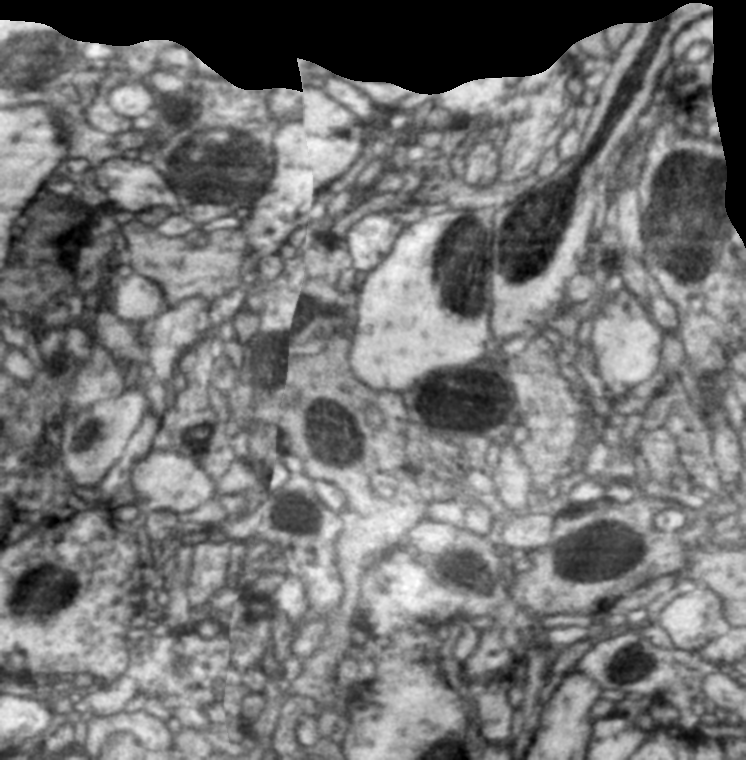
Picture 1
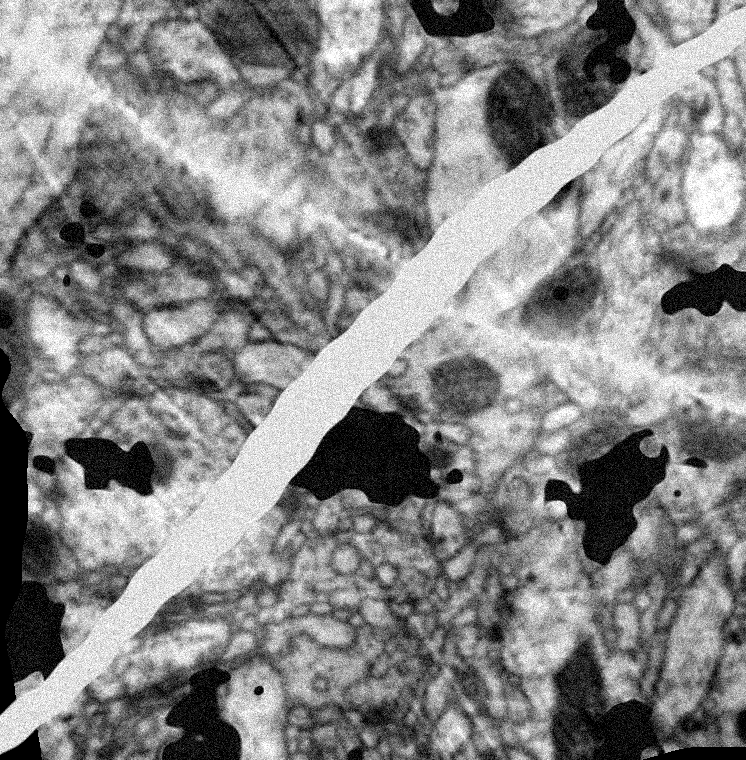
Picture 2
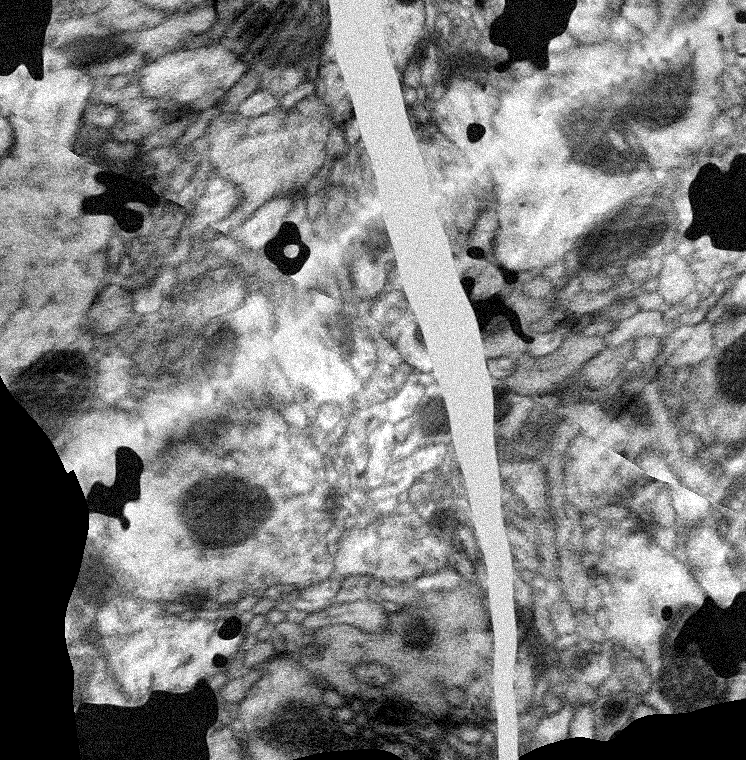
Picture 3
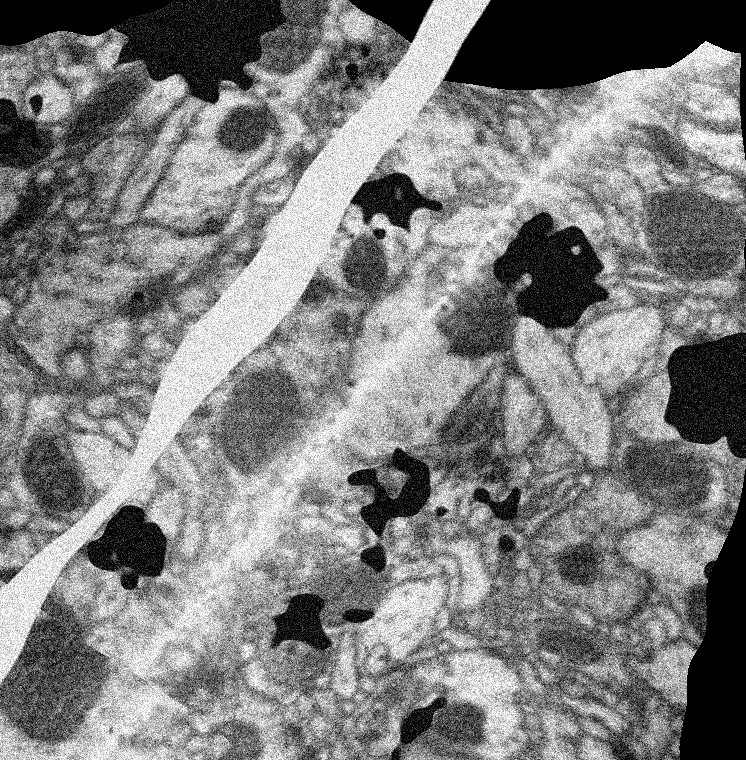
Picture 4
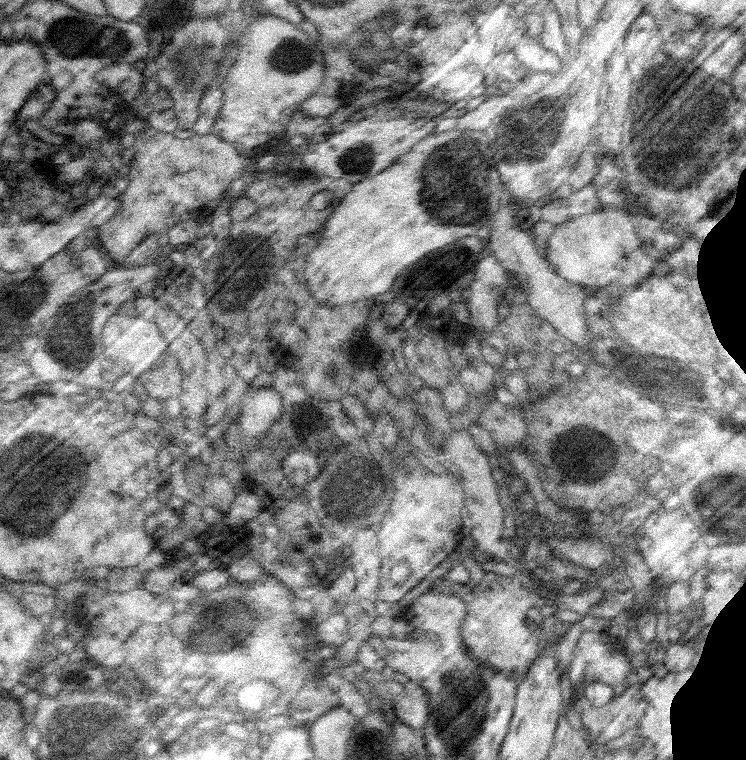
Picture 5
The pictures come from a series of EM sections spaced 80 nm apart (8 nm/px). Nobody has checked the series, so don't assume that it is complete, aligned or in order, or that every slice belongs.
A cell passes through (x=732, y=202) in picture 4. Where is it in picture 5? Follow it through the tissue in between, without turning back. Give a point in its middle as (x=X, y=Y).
(x=719, y=55)

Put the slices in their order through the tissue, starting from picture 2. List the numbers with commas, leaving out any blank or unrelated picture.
2, 1, 3, 5, 4

